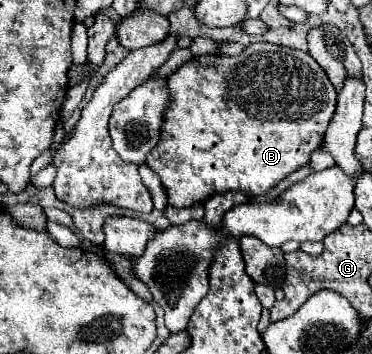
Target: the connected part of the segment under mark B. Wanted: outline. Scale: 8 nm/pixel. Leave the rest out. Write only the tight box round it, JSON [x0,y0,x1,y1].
[147,43,337,207]

